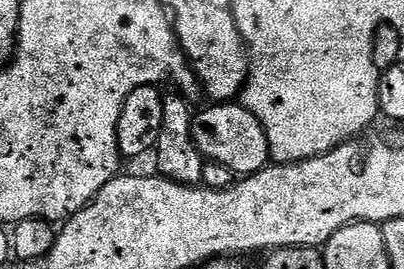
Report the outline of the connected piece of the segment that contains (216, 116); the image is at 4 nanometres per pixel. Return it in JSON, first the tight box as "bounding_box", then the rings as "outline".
{"bounding_box":[192,102,270,177],"outline":[[[216,102],[211,105],[213,108],[204,108],[195,113],[192,118],[192,137],[198,146],[198,150],[204,155],[205,161],[222,166],[230,166],[237,177],[252,176],[255,172],[269,167],[270,157],[268,154],[268,139],[266,130],[258,122],[250,110],[246,110],[239,102]]]}

